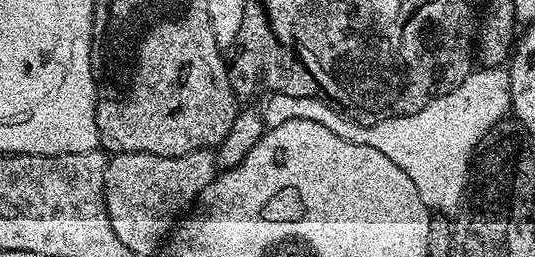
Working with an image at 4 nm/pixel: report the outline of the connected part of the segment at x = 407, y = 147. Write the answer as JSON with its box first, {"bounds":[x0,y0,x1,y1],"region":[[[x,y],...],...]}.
{"bounds":[261,65,511,213],"region":[[[502,65],[471,70],[460,86],[432,100],[419,112],[380,121],[371,127],[359,127],[325,99],[316,99],[312,95],[288,97],[274,93],[269,98],[266,107],[261,108],[267,128],[284,125],[284,121],[293,119],[316,121],[340,137],[380,149],[388,161],[400,165],[400,169],[412,177],[412,185],[416,185],[416,193],[420,193],[420,201],[424,201],[424,205],[434,213],[459,210],[468,186],[475,145],[492,125],[507,118],[511,110],[510,73]]]}

